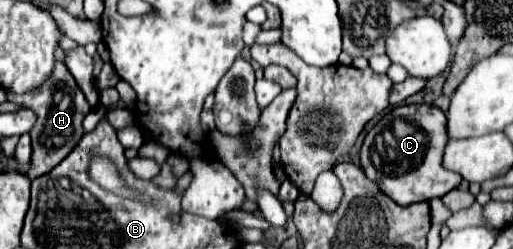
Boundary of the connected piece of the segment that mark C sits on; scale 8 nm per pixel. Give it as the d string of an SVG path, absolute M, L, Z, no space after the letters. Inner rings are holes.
M430 104L398 106L382 116L366 134L360 150L360 166L366 178L376 182L378 188L400 206L442 198L462 180L458 174L442 170L446 142L446 116L440 108Z

